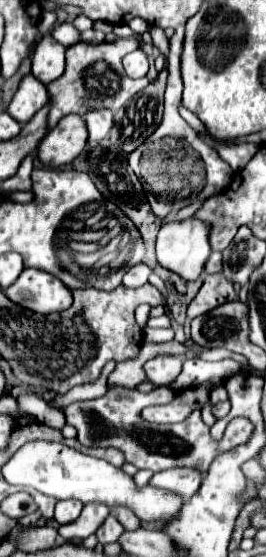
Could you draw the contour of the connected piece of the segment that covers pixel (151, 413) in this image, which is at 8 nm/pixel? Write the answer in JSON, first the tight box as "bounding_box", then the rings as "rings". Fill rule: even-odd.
{"bounding_box":[142,388,208,424],"rings":[[[184,388],[176,392],[174,400],[170,404],[158,406],[158,408],[145,408],[142,416],[150,422],[162,422],[162,424],[174,424],[182,422],[190,416],[192,410],[202,408],[208,400],[208,392],[202,392],[198,388]]]}

